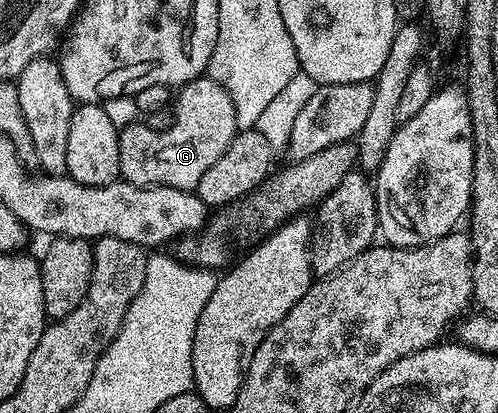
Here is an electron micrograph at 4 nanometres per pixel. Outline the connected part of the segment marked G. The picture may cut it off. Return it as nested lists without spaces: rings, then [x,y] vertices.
[[[208,76],[193,79],[190,86],[190,106],[182,102],[174,114],[174,123],[157,134],[141,124],[118,131],[121,177],[133,186],[171,186],[177,190],[197,191],[200,176],[224,156],[228,144],[239,133],[236,110],[231,97]]]

